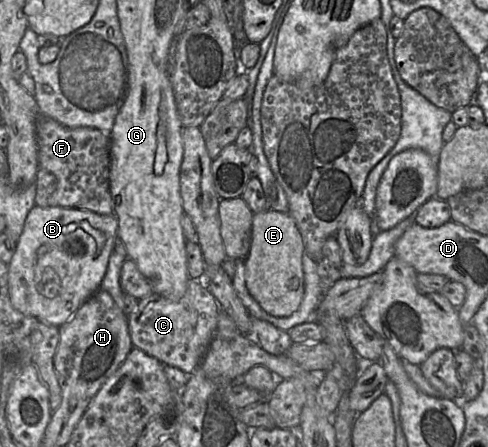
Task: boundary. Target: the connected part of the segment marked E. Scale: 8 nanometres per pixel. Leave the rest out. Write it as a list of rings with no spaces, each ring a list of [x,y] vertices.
[[[269,209],[253,215],[250,251],[244,259],[245,283],[250,295],[268,314],[288,317],[298,310],[304,297],[304,254],[302,236],[289,213]]]

